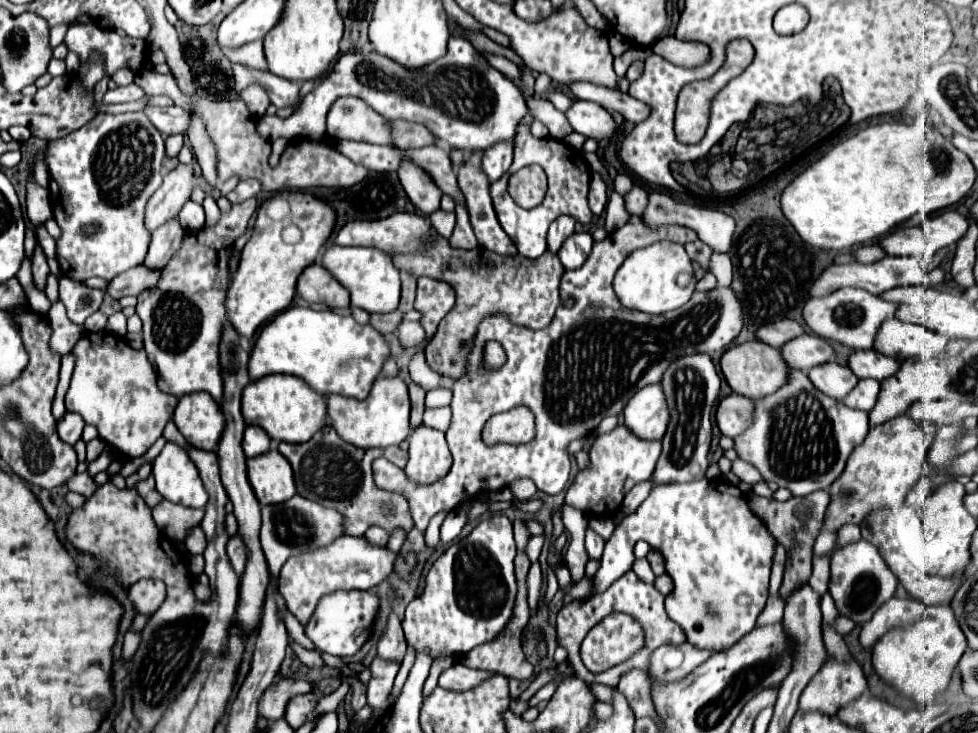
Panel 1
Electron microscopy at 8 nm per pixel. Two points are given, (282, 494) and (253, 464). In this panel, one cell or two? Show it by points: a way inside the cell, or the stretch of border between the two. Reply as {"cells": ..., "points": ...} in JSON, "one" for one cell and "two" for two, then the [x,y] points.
{"cells":"one","points":[[278,486],[267,476]]}

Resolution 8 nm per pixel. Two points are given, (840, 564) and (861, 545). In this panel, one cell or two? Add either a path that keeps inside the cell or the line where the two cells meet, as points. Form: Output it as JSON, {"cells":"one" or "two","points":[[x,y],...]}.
{"cells":"one","points":[[858,563]]}

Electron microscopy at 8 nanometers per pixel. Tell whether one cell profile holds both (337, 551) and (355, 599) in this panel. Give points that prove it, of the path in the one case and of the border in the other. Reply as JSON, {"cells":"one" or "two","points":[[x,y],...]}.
{"cells":"two","points":[[305,627],[314,615],[315,609],[318,608],[319,601],[324,596],[340,590],[376,589]]}

